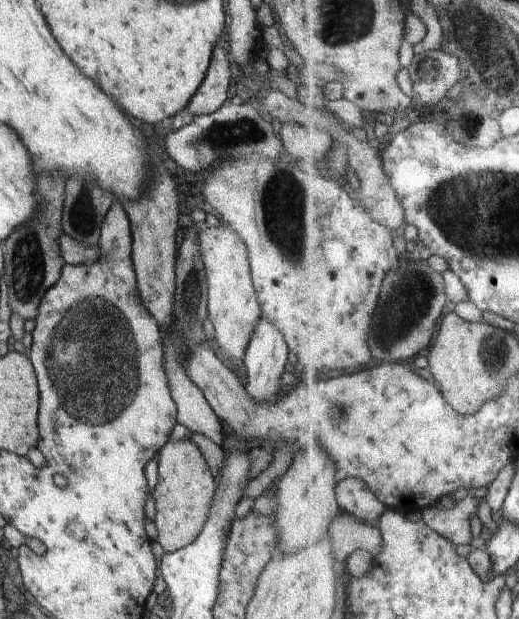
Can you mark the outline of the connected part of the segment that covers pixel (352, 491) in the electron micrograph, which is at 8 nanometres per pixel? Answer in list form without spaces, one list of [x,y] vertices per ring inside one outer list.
[[[361,478],[340,481],[338,498],[343,511],[366,522],[381,520],[390,508],[373,493],[369,484]]]

